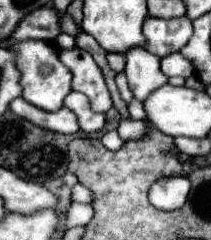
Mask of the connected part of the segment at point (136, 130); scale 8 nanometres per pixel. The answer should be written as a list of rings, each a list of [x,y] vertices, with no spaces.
[[[132,118],[121,119],[117,131],[124,141],[139,140],[147,132],[146,123]]]

